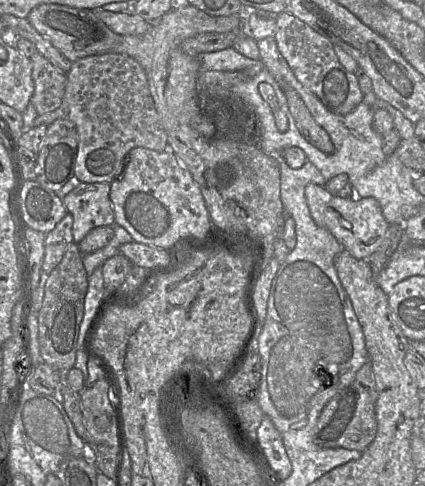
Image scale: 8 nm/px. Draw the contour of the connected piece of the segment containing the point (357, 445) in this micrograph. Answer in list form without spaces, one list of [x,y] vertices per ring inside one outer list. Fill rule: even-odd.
[[[369,360],[358,370],[354,381],[338,392],[324,407],[317,421],[314,442],[321,448],[345,448],[363,452],[376,437],[376,400],[376,382]]]

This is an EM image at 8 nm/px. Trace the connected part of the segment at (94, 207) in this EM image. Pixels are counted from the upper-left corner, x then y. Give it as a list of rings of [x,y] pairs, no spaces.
[[[80,183],[63,199],[63,205],[73,217],[73,242],[79,243],[93,228],[111,226],[115,222],[109,198],[109,183]]]

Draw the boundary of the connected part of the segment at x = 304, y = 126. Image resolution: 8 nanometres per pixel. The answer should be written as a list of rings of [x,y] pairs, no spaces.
[[[292,87],[281,89],[285,94],[289,111],[301,135],[323,153],[332,154],[335,148],[330,136],[315,122],[296,90]]]

